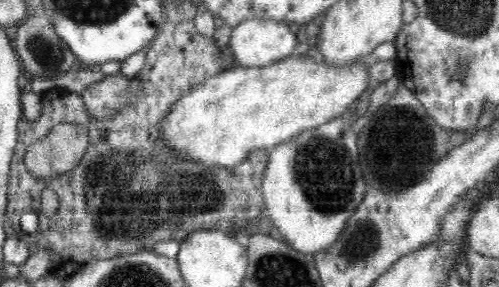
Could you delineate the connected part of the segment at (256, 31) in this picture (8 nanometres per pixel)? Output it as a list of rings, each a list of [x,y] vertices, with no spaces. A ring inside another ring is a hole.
[[[250,18],[233,28],[228,47],[233,52],[234,66],[265,67],[292,55],[296,44],[298,44],[298,38],[295,26],[276,20]]]

